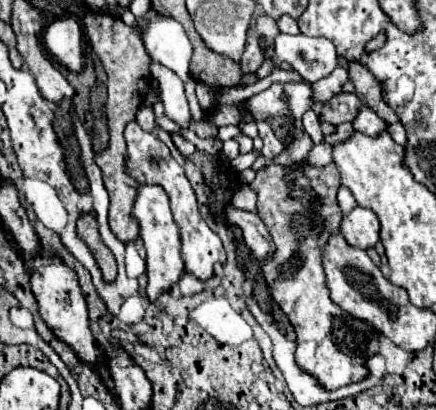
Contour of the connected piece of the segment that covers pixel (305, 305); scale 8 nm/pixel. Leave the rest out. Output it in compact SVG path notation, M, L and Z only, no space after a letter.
M330 162L326 166L306 166L304 172L312 180L314 194L320 198L320 214L326 224L326 232L318 238L310 234L308 220L304 216L304 208L300 202L288 196L288 184L282 180L286 168L278 164L268 164L256 172L250 188L256 192L256 212L266 224L276 250L272 258L262 262L262 276L270 288L274 302L282 308L282 312L290 318L290 324L296 332L296 364L306 374L312 374L324 390L336 390L350 382L356 382L368 374L362 366L368 356L378 352L378 338L374 336L374 328L362 320L352 318L340 306L330 300L330 292L326 288L326 276L322 270L322 248L326 238L338 232L342 212L336 204L336 192L340 186L340 174L336 164Z

